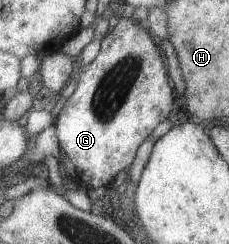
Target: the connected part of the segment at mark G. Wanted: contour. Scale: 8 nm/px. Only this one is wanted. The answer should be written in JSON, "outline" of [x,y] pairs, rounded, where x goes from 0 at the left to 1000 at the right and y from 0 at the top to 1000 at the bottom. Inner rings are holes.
{"outline":[[[576,74],[515,78],[493,127],[450,156],[419,238],[358,283],[328,373],[249,475],[240,525],[266,615],[319,668],[332,742],[345,742],[362,783],[476,766],[515,705],[576,680],[594,623],[655,566],[672,525],[751,459],[769,385],[755,344],[742,344],[721,230],[686,168],[624,90]]]}

